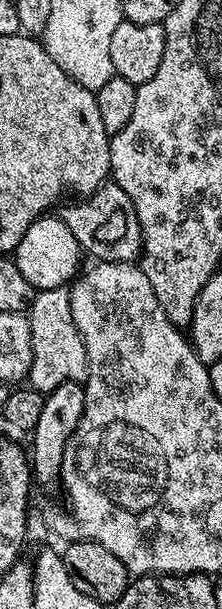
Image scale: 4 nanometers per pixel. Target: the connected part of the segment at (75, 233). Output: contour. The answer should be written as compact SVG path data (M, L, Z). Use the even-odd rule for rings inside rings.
M113 182L101 184L91 196L81 202L74 202L71 208L60 212L60 219L72 230L72 238L76 238L79 249L83 253L91 252L95 261L124 260L134 262L142 254L142 231L136 218L136 210L132 206L132 198L120 190Z

